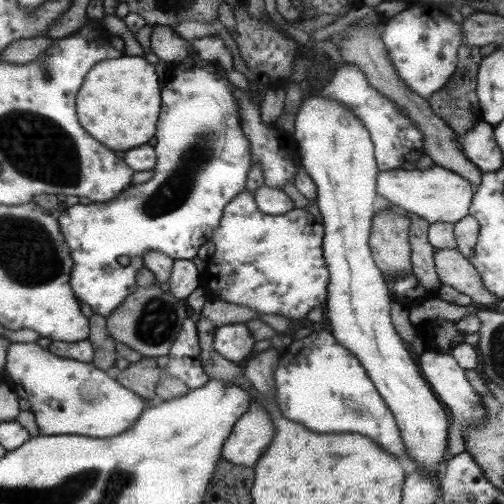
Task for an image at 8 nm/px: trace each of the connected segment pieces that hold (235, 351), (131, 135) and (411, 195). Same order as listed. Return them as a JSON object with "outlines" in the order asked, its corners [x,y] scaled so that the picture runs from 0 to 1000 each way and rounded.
{"outlines":[[[[456,641],[427,655],[423,694],[462,722],[488,718],[504,683],[506,671],[484,641]]],[[[278,103],[242,107],[238,115],[198,123],[198,131],[175,147],[159,179],[159,194],[151,194],[151,210],[159,210],[159,242],[167,242],[167,258],[175,258],[175,266],[190,266],[206,290],[222,290],[222,298],[268,296],[294,284],[310,262],[317,226],[317,155],[306,143],[306,129],[294,127]]],[[[861,329],[845,335],[778,335],[752,339],[750,383],[762,397],[782,405],[792,415],[810,417],[845,435],[851,444],[861,440],[893,440],[905,444],[933,423],[937,399],[942,393],[944,371],[929,361],[919,347],[905,345],[887,331]]]]}

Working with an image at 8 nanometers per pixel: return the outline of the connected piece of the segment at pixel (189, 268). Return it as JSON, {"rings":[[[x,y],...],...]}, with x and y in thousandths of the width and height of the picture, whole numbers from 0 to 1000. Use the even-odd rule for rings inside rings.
{"rings":[[[345,516],[335,548],[335,581],[361,599],[399,563],[399,544],[381,516]]]}

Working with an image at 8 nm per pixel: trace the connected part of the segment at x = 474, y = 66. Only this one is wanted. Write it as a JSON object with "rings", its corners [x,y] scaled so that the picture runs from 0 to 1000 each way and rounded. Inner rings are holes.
{"rings":[[[913,89],[905,143],[897,147],[893,159],[873,179],[867,179],[849,194],[849,206],[853,206],[861,226],[867,226],[875,238],[881,238],[907,266],[921,266],[921,262],[937,258],[940,250],[958,242],[958,226],[946,192],[946,155],[950,127],[956,123],[956,117],[958,111],[952,107],[950,91]]]}

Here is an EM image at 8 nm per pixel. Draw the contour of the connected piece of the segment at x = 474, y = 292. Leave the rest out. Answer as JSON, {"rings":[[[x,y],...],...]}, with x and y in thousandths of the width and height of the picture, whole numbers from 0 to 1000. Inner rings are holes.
{"rings":[[[869,492],[861,500],[861,532],[873,565],[889,563],[913,583],[933,587],[938,599],[976,607],[990,595],[960,565],[950,538],[909,494]]]}

